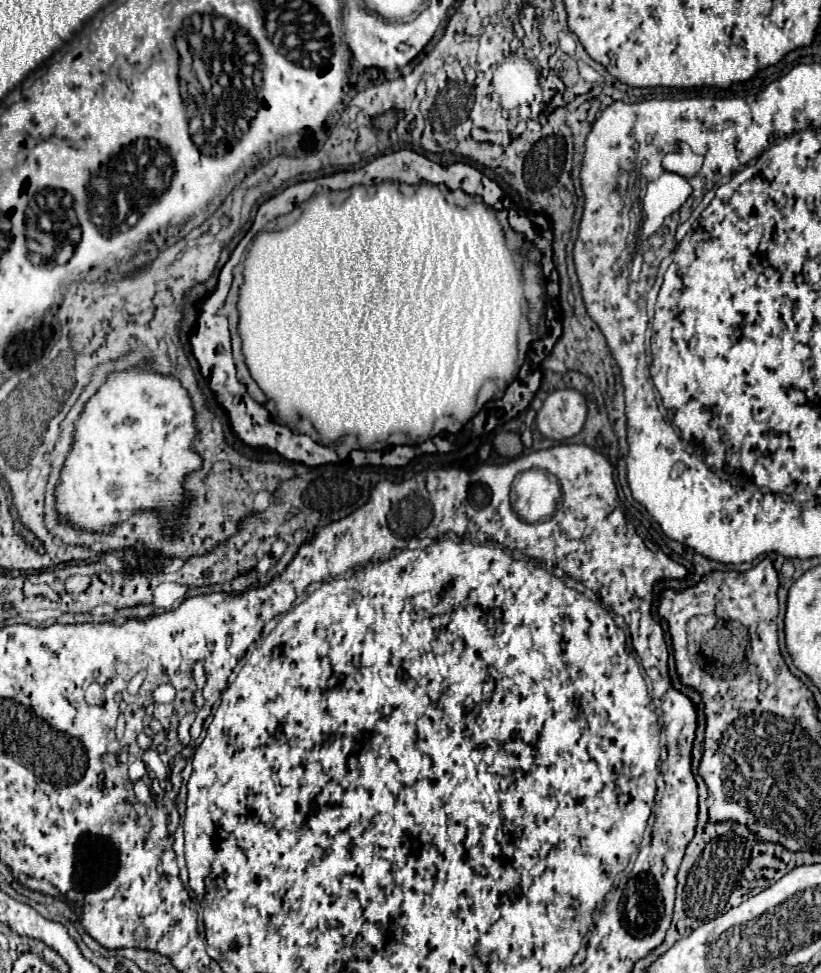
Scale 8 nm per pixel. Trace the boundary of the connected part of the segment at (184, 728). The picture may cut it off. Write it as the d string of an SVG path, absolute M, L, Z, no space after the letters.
M189 714L189 715L186 715L185 718L183 718L179 722L178 738L182 742L183 745L188 745L191 741L189 730L194 719L195 719L194 715Z

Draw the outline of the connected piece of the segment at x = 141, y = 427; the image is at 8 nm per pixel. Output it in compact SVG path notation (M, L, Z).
M146 363L142 365L132 365L128 369L122 369L122 371L112 371L108 373L106 381L102 383L102 387L86 401L80 417L76 419L74 423L74 441L72 441L72 447L66 455L66 461L64 461L64 467L60 471L60 481L54 489L54 495L56 495L56 515L62 523L70 525L70 527L76 527L80 531L88 531L88 533L110 533L112 529L116 529L116 525L122 521L122 513L140 513L140 511L156 511L160 521L162 521L162 535L168 537L168 539L176 539L182 531L180 527L180 519L188 517L186 509L190 507L190 499L186 497L186 475L188 473L194 473L198 469L202 469L202 457L194 451L194 439L198 435L198 429L194 427L194 419L196 419L196 411L192 407L192 399L190 399L190 393L182 387L180 379L174 377L174 375L162 375L150 367L146 367Z

